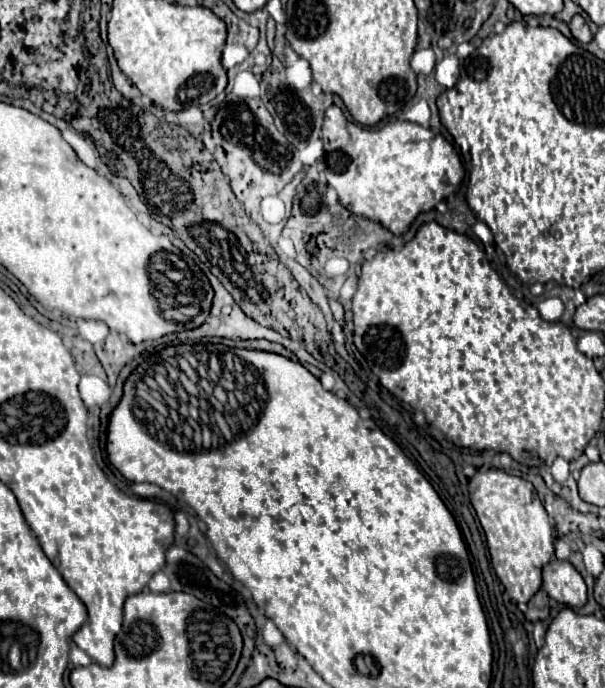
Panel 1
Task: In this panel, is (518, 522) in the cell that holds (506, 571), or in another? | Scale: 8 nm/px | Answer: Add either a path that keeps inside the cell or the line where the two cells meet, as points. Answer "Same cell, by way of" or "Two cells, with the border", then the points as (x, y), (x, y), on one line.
Same cell, by way of (506, 566), (529, 548)

